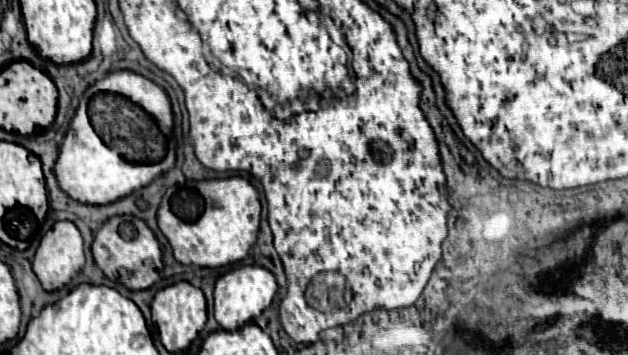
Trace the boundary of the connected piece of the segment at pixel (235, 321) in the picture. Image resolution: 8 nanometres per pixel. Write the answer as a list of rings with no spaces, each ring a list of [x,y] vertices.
[[[239,266],[223,274],[215,284],[215,320],[225,330],[239,330],[261,316],[277,292],[275,276],[261,266]]]

